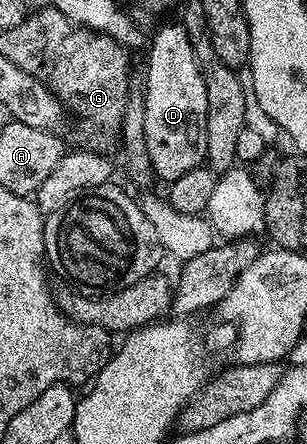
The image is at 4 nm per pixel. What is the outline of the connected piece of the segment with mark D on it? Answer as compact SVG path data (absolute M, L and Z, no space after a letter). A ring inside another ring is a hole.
M184 22L165 23L153 35L153 44L149 47L149 64L143 70L145 92L145 116L143 133L146 134L147 151L153 174L158 180L172 181L191 173L191 169L202 166L205 158L205 122L207 113L207 93L201 76L201 66L197 63L191 49L189 34L185 31Z

